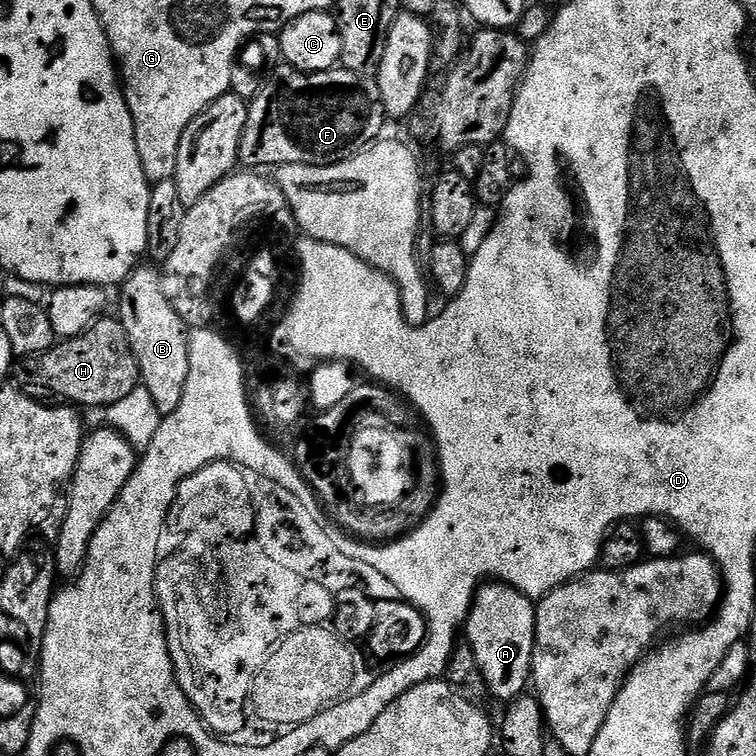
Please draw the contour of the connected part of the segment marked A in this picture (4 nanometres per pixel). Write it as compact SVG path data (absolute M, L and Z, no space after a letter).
M485 582L472 599L467 628L466 643L473 648L477 669L489 693L503 702L511 702L525 695L532 678L536 637L536 604L533 597L514 590L509 584Z

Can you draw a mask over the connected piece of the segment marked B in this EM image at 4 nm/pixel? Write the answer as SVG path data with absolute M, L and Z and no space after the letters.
M137 267L130 273L119 289L118 319L130 338L134 358L138 358L142 387L150 392L160 415L165 417L178 410L178 402L182 402L182 393L186 390L186 378L190 378L189 333L162 290L161 273L144 267Z

